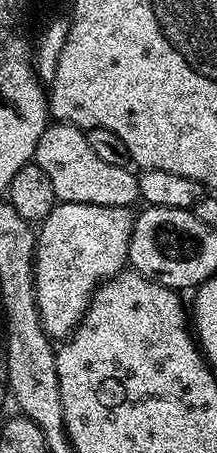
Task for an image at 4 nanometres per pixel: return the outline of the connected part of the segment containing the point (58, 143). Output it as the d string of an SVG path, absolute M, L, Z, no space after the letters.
M61 123L47 124L44 135L40 135L40 139L36 143L33 162L52 181L52 188L58 201L92 203L93 205L124 205L130 207L135 204L134 200L136 202L139 200L138 177L135 174L130 174L131 170L127 166L104 163L104 159L97 157L96 151L92 151L92 147L88 147L88 139L85 132L77 129L75 125L63 125Z

